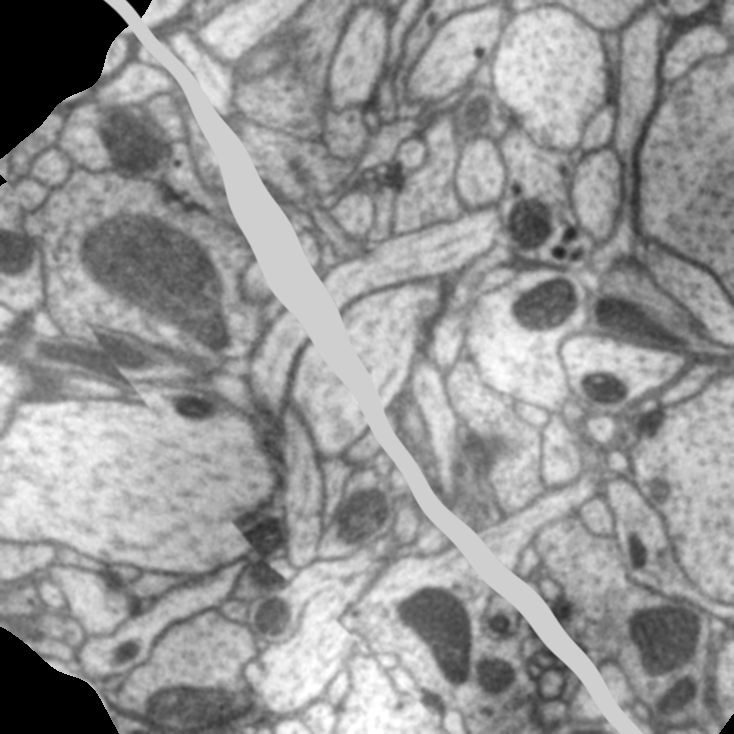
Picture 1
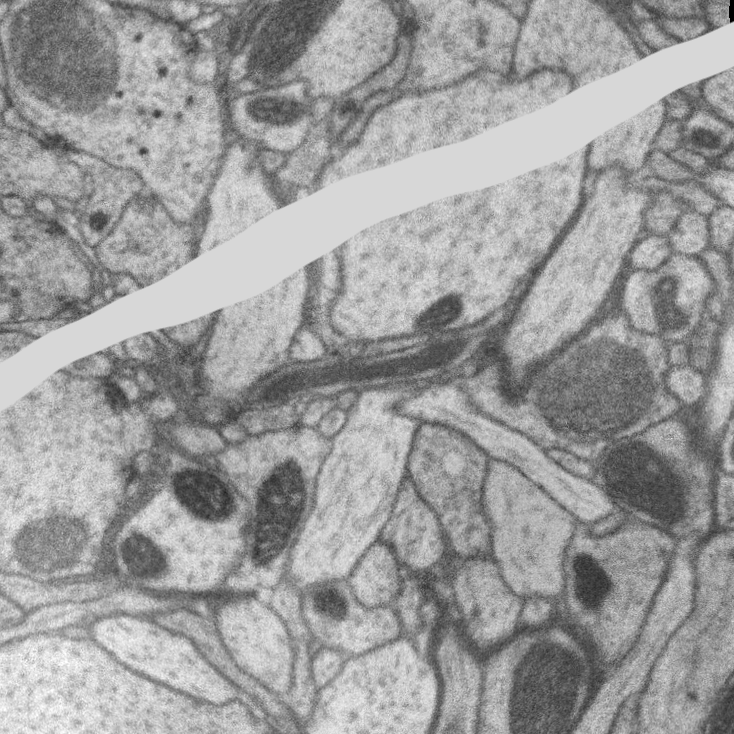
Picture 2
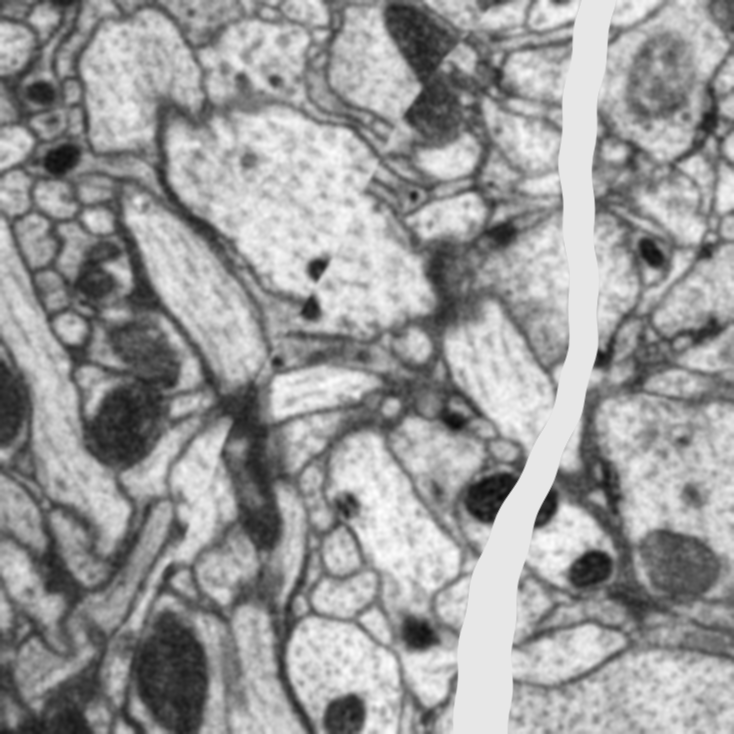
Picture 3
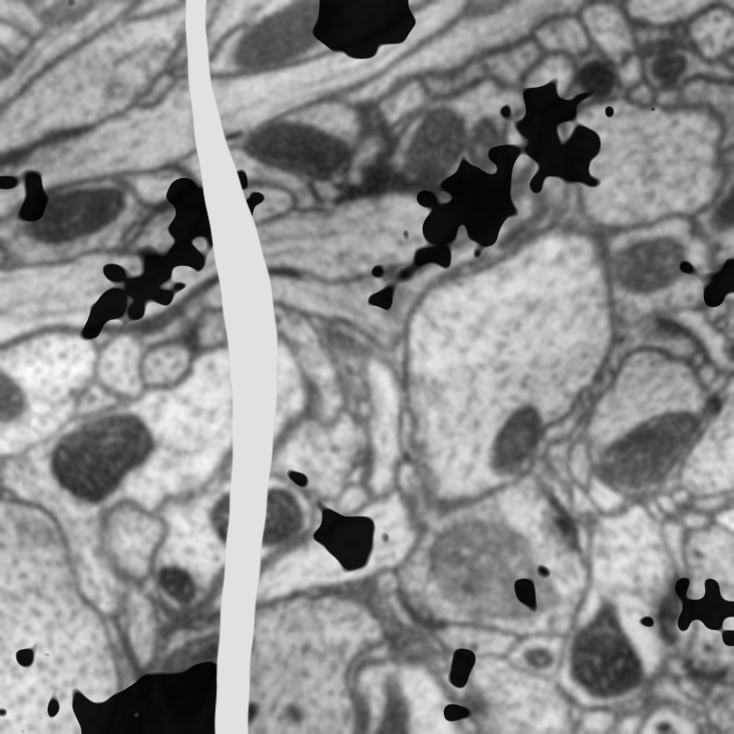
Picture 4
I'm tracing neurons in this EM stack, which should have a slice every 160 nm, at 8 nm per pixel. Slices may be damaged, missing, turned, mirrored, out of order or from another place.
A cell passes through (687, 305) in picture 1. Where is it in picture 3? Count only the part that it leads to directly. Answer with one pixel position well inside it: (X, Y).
(413, 561)

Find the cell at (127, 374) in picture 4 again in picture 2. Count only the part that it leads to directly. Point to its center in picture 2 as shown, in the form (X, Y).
(334, 619)

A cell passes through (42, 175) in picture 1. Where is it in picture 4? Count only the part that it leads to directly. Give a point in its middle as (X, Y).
(407, 100)

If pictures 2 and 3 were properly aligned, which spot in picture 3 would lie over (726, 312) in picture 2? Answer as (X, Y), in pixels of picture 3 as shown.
(10, 272)

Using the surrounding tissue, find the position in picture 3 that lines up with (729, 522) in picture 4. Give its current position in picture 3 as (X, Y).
(503, 39)

